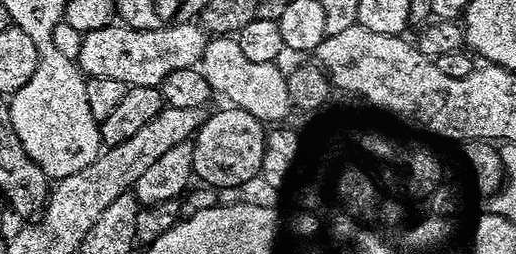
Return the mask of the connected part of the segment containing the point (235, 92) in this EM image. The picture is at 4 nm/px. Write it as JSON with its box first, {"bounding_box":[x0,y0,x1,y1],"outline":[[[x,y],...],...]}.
{"bounding_box":[197,35,293,123],"outline":[[[215,35],[208,38],[207,47],[197,64],[198,70],[216,92],[228,95],[230,102],[253,113],[263,123],[280,122],[293,104],[287,87],[287,76],[276,62],[257,62],[247,58],[241,50],[238,38],[231,35]]]}

